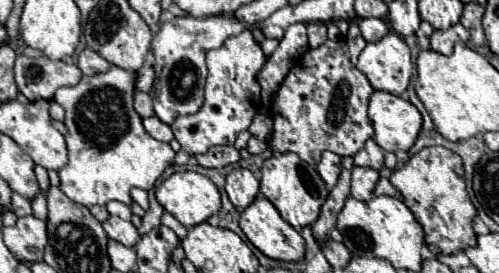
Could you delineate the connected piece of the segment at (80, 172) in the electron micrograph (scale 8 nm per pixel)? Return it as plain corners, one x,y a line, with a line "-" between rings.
110,67
108,73
100,73
94,77
84,77
76,87
60,87
54,95
54,99
64,107
66,117
64,125
68,127
66,135
66,147
68,147
68,165
58,171
60,175
60,189
76,203
84,207
92,205
106,205
108,201
122,201
126,205
132,205
130,189
140,187
144,191
152,189
156,179
162,175
162,171
174,161
174,151
168,143
156,141
150,137
142,125
142,117
134,111
134,79
138,73
124,71
120,67

